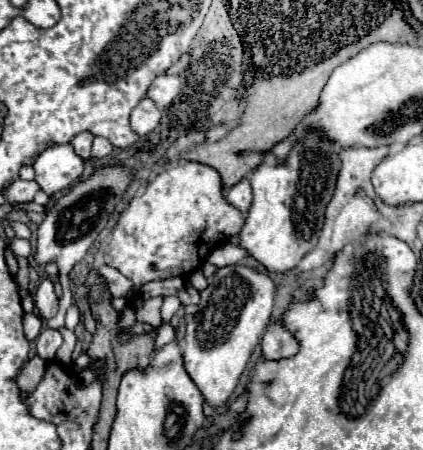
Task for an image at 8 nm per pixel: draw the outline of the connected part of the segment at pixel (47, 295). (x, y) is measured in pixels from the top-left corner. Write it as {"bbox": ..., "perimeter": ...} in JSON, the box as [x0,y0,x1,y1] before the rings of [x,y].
{"bbox":[34,278,58,320],"perimeter":[[[42,278],[40,286],[36,290],[34,302],[36,302],[36,308],[44,320],[52,318],[58,312],[58,296],[54,292],[54,282],[50,278]]]}

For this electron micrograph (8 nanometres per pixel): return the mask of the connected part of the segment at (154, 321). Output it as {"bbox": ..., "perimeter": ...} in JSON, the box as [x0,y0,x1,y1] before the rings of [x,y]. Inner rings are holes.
{"bbox":[136,296,162,328],"perimeter":[[[158,296],[158,298],[148,298],[148,300],[144,300],[142,306],[140,306],[138,312],[136,312],[138,320],[148,322],[148,324],[152,324],[154,328],[158,328],[160,322],[162,322],[160,306],[162,306],[162,298],[160,298],[160,296]]]}

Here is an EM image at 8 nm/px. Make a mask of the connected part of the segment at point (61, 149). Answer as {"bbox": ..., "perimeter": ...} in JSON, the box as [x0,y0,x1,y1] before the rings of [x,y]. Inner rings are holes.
{"bbox":[34,144,84,196],"perimeter":[[[54,144],[36,158],[34,170],[38,186],[52,196],[66,190],[80,178],[84,162],[74,154],[70,144]]]}

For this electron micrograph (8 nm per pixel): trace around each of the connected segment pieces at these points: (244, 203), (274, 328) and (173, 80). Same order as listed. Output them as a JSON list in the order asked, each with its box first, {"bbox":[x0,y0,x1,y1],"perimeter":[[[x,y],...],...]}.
[{"bbox":[224,178,252,212],"perimeter":[[[246,178],[240,180],[240,182],[234,184],[230,190],[226,190],[224,198],[226,198],[232,206],[236,206],[236,208],[240,208],[242,212],[246,212],[246,210],[250,208],[250,202],[252,202],[252,188],[250,188],[250,182],[248,182]]]},{"bbox":[262,322,298,360],"perimeter":[[[280,322],[268,326],[262,338],[262,356],[278,360],[292,356],[294,352],[298,352],[298,342],[294,340],[294,336],[290,336],[290,332],[286,332],[286,328],[282,328]]]},{"bbox":[146,74,180,110],"perimeter":[[[162,74],[150,84],[146,96],[162,110],[172,104],[172,100],[178,96],[178,92],[180,92],[180,78]]]}]

